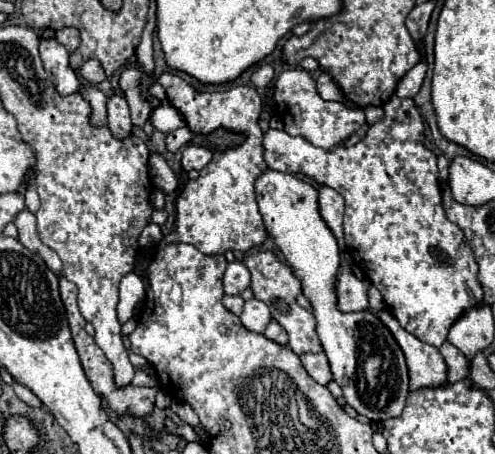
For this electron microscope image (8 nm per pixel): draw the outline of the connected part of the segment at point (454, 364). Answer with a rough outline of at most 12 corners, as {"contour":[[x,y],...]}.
{"contour":[[449,341],[439,347],[449,367],[449,383],[469,373],[467,359]]}

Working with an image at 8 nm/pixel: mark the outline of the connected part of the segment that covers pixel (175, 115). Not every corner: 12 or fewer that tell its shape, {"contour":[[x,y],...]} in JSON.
{"contour":[[157,107],[151,123],[161,133],[185,127],[175,107]]}

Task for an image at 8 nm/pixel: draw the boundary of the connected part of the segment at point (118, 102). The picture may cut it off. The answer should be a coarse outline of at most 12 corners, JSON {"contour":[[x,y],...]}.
{"contour":[[123,95],[107,99],[107,127],[119,139],[131,135]]}

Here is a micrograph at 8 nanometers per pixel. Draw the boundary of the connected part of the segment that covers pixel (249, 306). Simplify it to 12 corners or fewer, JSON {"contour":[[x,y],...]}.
{"contour":[[245,301],[245,329],[263,333],[271,311],[263,301]]}

